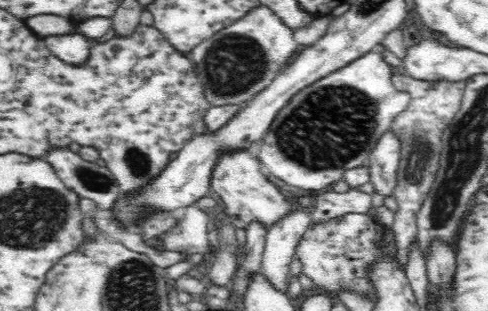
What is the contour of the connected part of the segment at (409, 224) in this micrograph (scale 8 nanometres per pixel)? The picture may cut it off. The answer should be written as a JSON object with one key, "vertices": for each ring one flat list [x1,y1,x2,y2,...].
{"vertices":[[402,71,395,72,391,81,398,93,406,93,409,96,408,105,396,115,391,124,391,129,398,134,401,141,401,159,396,171,396,187,392,189,393,195,389,201,394,211,394,221,390,227,396,246,394,260,405,271,410,247,417,241,417,215,430,192,438,169,438,159,442,151,440,137,450,125,454,113,460,109,464,81,420,81]]}

